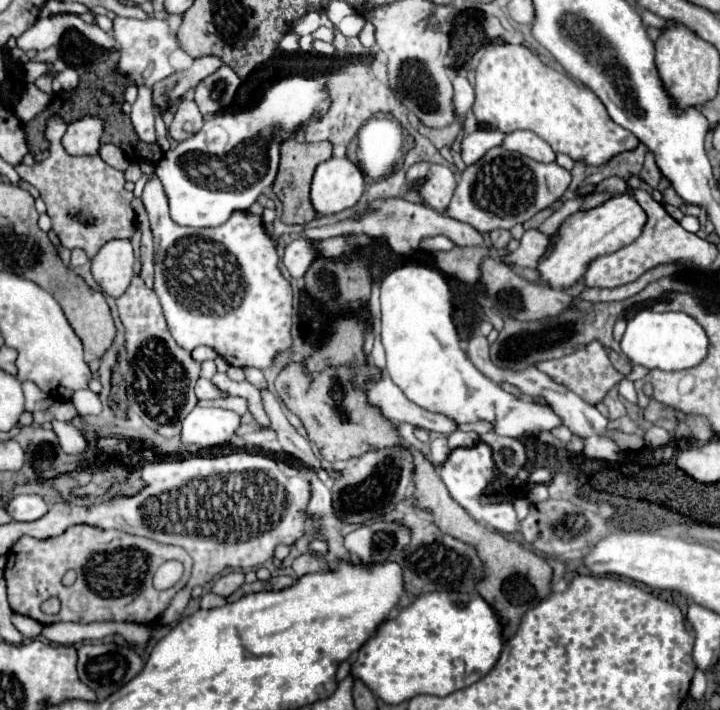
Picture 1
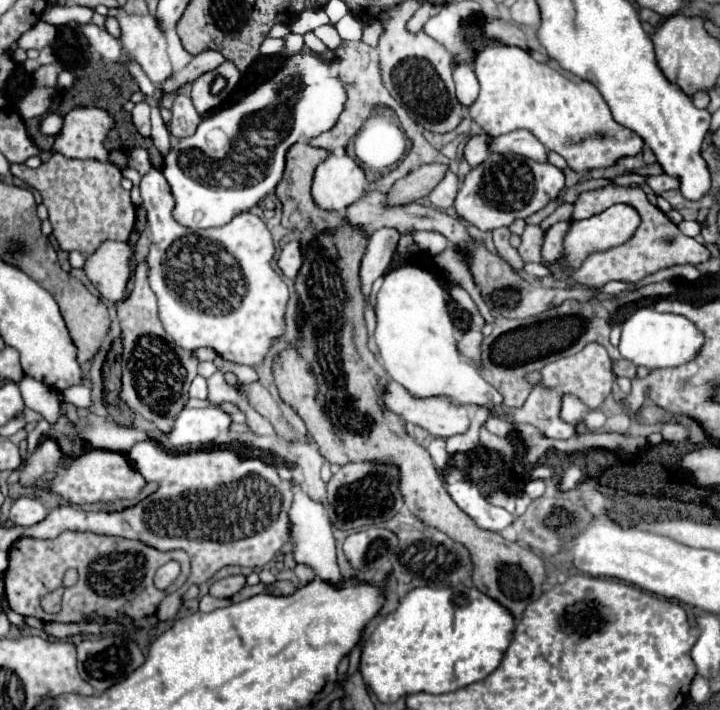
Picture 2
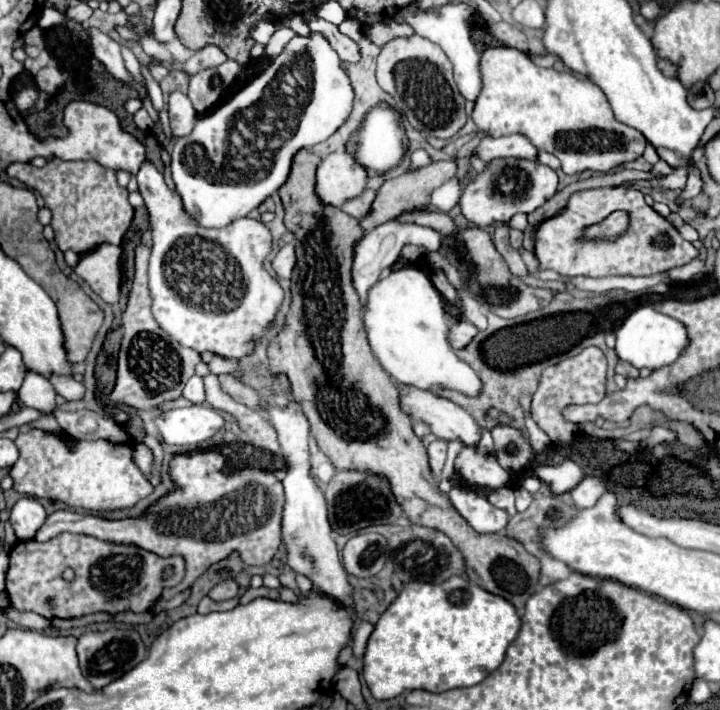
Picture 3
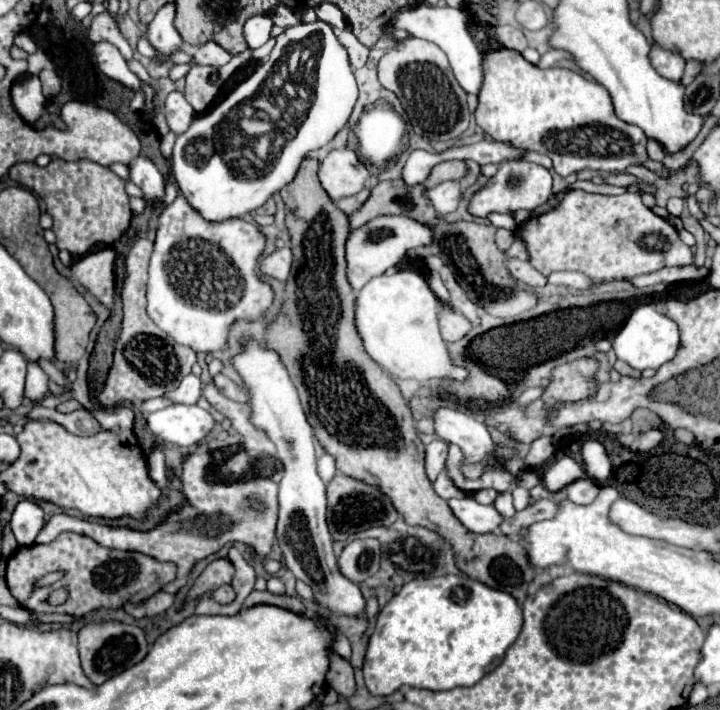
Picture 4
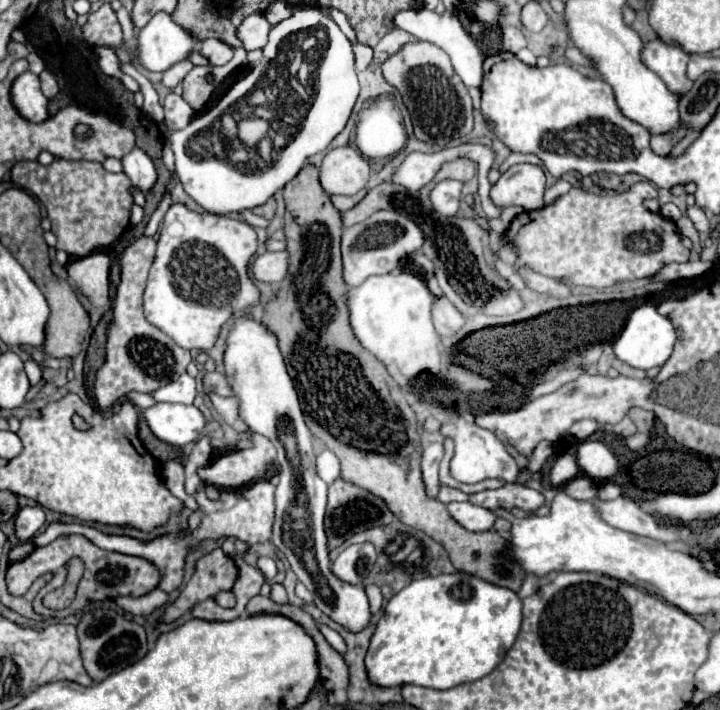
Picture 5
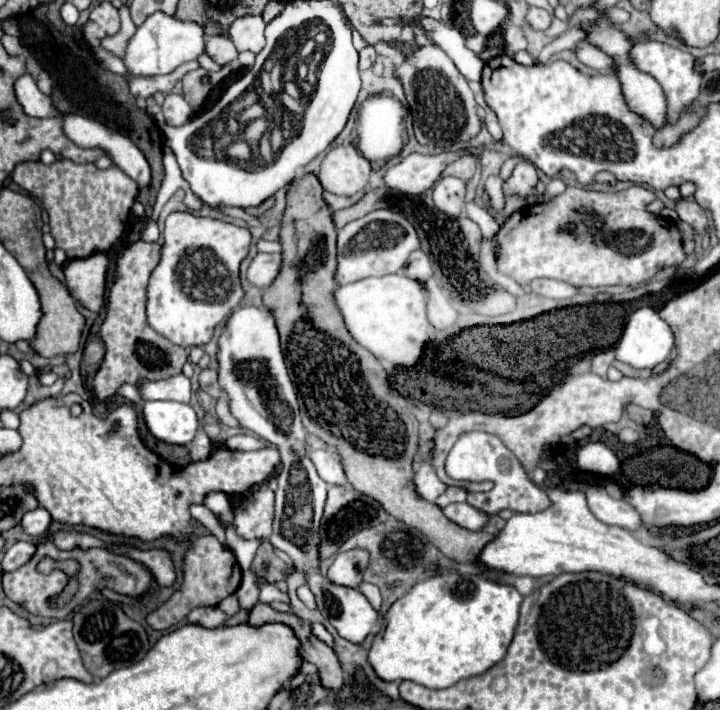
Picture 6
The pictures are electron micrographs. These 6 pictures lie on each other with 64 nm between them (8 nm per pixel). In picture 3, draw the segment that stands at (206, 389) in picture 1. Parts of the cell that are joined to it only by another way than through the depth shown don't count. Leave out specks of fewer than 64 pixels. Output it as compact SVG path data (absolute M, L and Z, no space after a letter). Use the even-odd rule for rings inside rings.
M194 374L194 376L186 382L186 386L184 386L184 390L182 390L182 398L190 400L192 404L202 404L202 402L204 402L204 384L202 384L202 378L200 378L200 376Z

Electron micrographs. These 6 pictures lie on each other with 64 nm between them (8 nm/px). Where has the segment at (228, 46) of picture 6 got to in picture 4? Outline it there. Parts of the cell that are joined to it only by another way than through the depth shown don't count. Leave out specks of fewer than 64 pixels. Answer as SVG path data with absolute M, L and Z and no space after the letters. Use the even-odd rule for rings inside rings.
M206 42L198 46L194 54L194 64L210 64L210 66L224 66L232 58L230 52L226 52L216 42Z

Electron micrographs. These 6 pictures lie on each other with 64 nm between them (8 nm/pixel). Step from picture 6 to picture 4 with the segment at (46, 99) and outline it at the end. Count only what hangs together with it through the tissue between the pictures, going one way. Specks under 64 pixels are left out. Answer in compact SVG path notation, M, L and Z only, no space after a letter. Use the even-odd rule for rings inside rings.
M28 76L12 86L12 104L26 122L36 122L42 116L44 102L38 76Z

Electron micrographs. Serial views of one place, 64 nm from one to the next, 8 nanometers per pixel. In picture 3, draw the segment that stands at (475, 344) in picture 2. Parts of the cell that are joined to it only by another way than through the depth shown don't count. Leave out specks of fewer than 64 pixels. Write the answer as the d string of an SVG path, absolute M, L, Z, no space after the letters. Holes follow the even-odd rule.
M456 320L452 326L450 326L450 332L448 332L448 342L452 348L464 348L472 336L476 334L476 326L472 326L470 322L466 320Z

